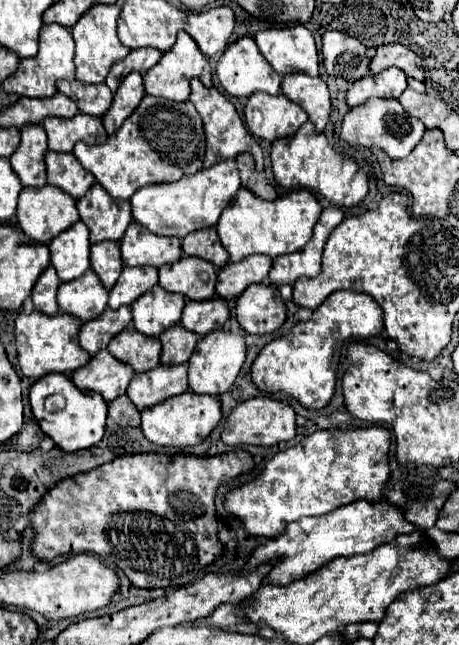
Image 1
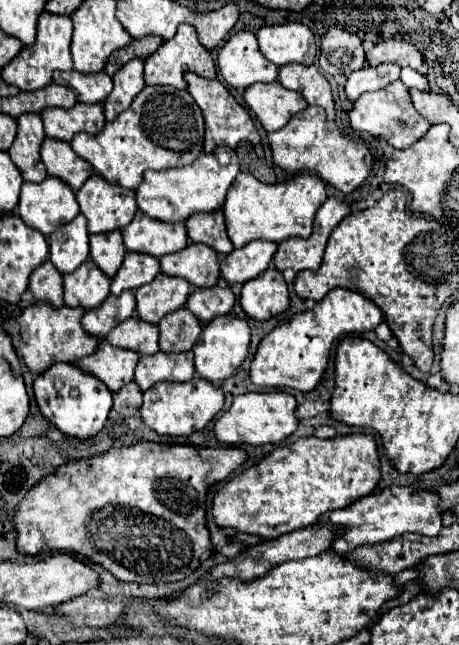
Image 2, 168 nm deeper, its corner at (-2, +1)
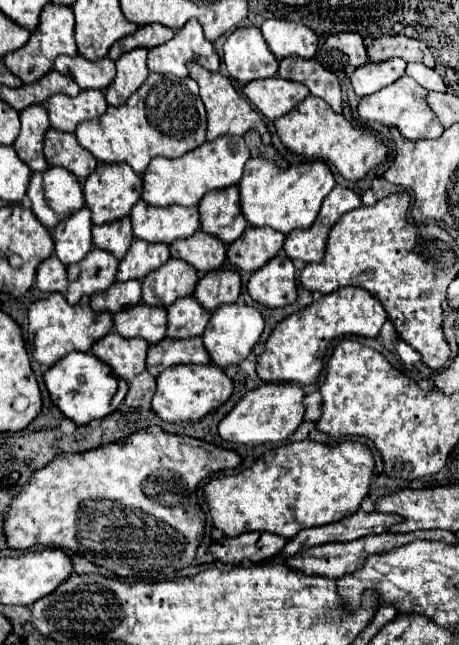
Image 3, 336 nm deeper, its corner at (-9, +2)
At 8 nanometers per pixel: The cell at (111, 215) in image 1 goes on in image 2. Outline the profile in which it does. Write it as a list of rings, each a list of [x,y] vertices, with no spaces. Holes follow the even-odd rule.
[[[92,175],[76,193],[82,215],[88,219],[88,233],[122,231],[136,215],[136,193]]]

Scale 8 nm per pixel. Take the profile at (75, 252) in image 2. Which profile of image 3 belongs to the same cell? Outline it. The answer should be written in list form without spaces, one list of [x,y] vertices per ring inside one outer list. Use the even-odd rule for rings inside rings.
[[[81,208],[77,214],[65,218],[53,228],[53,242],[57,258],[69,266],[85,258],[85,254],[93,248],[91,240],[91,214],[87,208]]]

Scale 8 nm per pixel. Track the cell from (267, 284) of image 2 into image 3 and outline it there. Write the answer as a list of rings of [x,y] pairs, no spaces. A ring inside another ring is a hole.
[[[277,254],[265,266],[251,274],[247,290],[255,302],[267,308],[293,304],[297,298],[293,262],[285,254]]]

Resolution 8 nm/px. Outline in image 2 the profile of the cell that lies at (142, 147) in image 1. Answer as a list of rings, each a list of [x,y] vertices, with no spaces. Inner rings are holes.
[[[144,87],[130,109],[106,123],[98,135],[78,133],[72,149],[88,161],[98,175],[124,189],[136,189],[144,171],[160,171],[194,163],[204,151],[204,119],[188,91],[174,87]]]

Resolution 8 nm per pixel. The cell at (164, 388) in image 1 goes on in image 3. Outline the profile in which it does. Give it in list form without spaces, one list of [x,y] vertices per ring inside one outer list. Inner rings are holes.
[[[163,338],[157,344],[149,346],[147,352],[147,370],[153,376],[159,376],[165,368],[175,364],[209,364],[209,354],[197,338]]]

